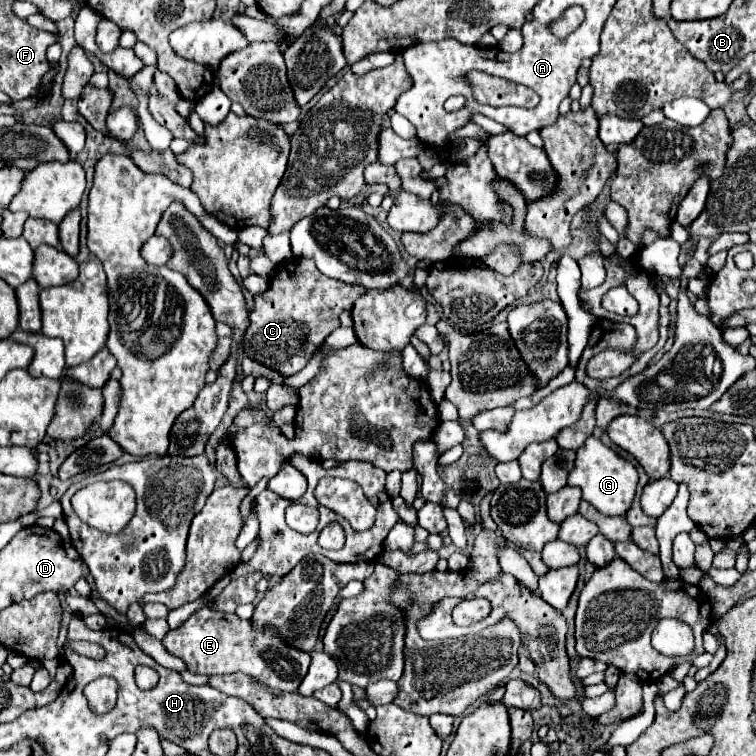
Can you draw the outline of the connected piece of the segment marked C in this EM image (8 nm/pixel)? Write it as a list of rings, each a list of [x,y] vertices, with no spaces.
[[[308,259],[286,263],[282,269],[278,265],[268,289],[254,297],[250,327],[244,335],[244,353],[290,377],[306,367],[324,339],[340,327],[340,311],[352,307],[354,301],[364,293],[366,289],[360,285],[340,283],[338,279],[322,275]]]

